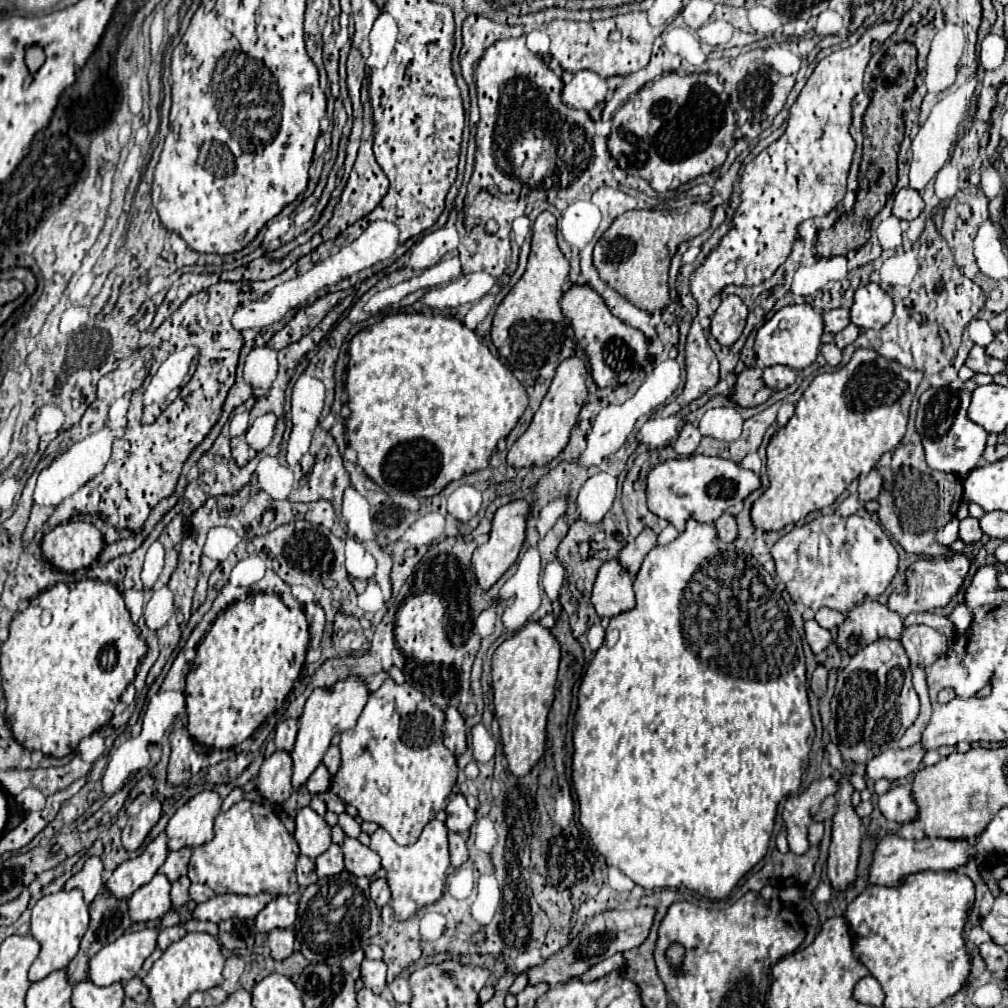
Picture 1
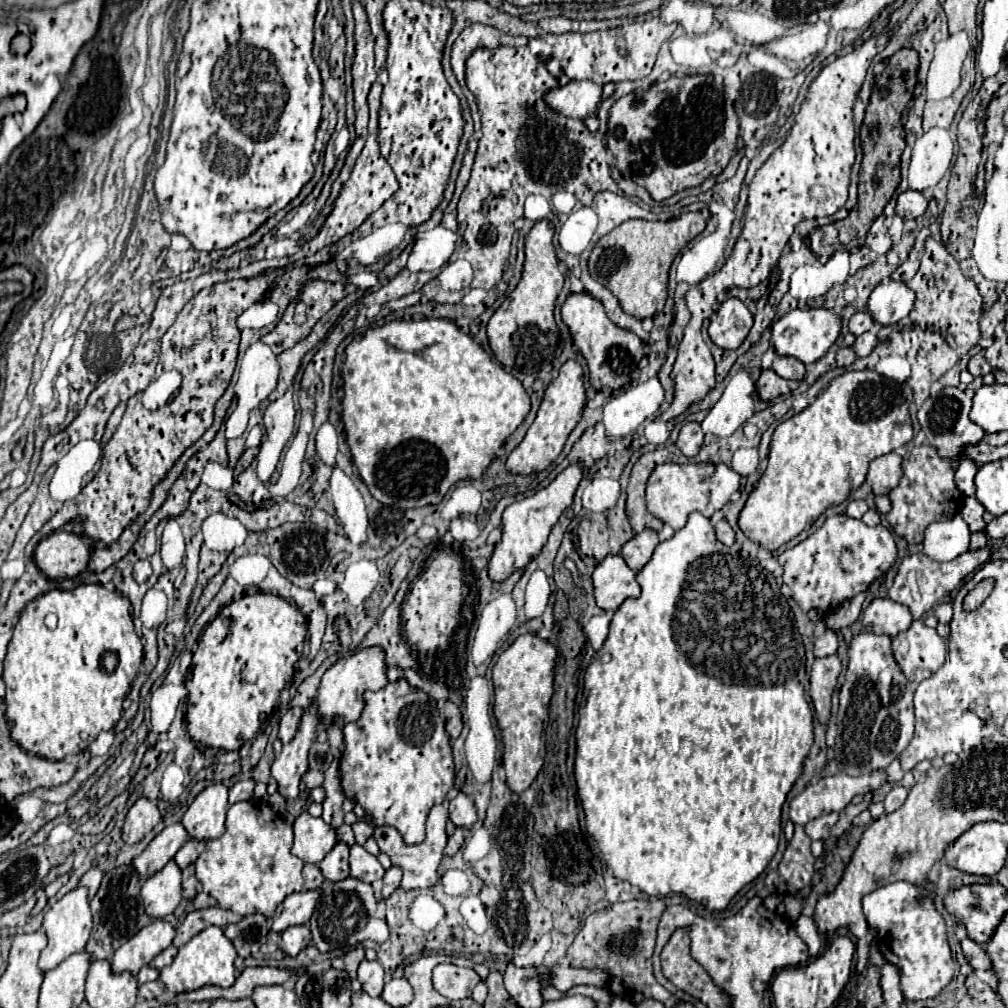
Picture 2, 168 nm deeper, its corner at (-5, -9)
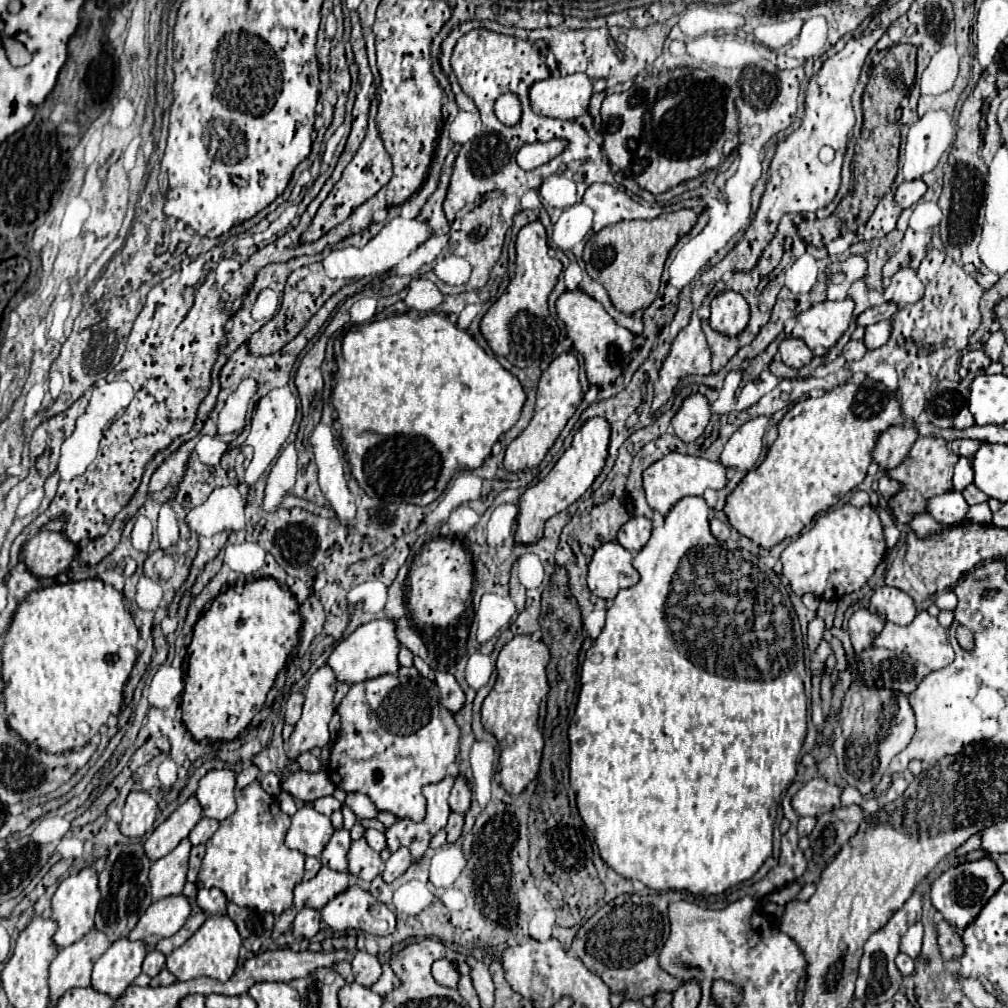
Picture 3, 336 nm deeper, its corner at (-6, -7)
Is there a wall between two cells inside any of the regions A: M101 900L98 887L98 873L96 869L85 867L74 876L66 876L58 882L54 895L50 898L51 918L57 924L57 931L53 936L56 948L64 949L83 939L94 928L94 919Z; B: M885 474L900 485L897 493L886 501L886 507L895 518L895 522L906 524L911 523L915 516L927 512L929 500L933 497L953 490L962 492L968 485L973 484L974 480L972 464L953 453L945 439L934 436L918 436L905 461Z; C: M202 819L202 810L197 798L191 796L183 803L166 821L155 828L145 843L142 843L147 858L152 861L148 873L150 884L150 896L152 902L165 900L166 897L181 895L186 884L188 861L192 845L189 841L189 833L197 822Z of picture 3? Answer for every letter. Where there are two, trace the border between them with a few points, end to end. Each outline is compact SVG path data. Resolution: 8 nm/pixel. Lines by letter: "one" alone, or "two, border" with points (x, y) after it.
A: one
B: two, border (960, 458), (953, 468), (951, 477), (953, 489)
C: two, border (187, 838), (183, 838), (169, 852), (152, 862)

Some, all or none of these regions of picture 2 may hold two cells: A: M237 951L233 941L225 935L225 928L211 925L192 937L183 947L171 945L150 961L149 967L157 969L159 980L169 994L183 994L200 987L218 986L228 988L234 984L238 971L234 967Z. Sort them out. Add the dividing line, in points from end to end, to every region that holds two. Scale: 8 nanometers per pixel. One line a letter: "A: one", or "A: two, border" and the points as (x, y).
A: two, border (178, 948), (171, 962), (159, 972)

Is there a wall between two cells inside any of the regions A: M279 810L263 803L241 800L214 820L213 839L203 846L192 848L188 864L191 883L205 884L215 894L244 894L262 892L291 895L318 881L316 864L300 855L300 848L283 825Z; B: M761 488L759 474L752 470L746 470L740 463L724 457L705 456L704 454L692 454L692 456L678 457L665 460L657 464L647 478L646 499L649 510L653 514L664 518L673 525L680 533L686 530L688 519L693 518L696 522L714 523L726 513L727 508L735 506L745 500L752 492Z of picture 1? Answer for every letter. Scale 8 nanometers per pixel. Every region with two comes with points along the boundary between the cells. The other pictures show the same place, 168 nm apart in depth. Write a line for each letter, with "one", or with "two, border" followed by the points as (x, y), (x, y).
A: two, border (300, 855), (294, 867), (295, 877), (300, 888)
B: one

